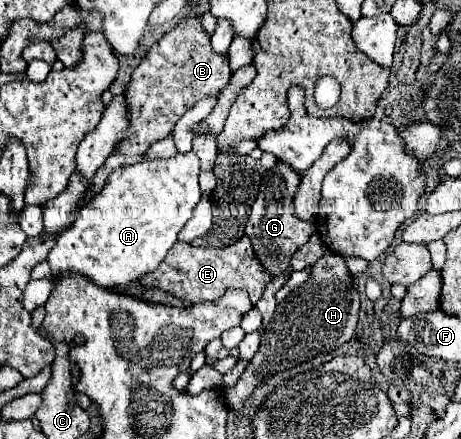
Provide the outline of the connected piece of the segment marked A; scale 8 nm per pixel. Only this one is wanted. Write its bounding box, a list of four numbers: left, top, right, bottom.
[24,153,202,313]

